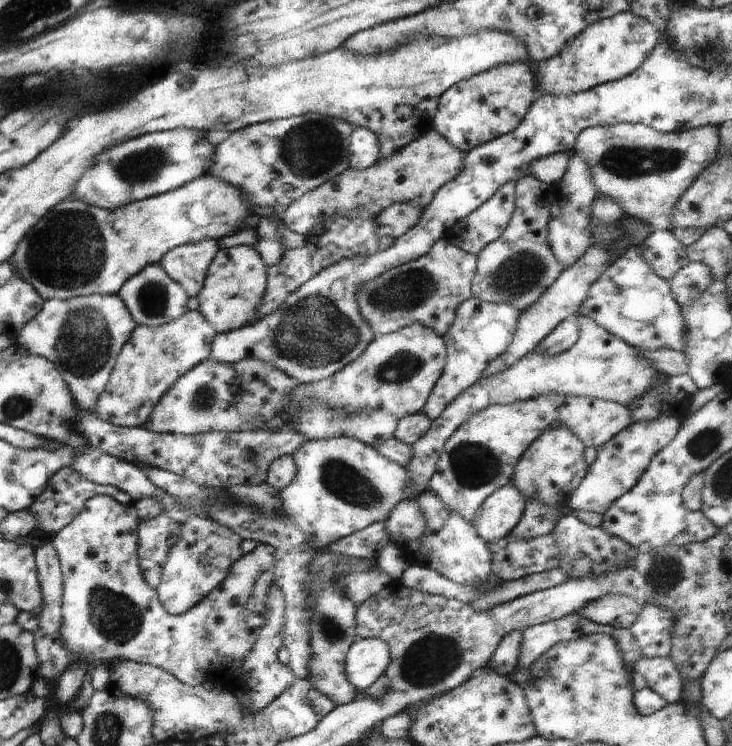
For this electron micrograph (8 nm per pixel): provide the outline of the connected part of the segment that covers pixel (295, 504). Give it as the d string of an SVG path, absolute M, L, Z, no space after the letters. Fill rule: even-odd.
M333 437L328 439L314 439L306 442L293 456L298 472L294 481L278 491L276 496L280 502L280 510L283 514L284 524L296 524L302 532L312 536L312 546L322 551L328 546L350 534L363 530L376 522L384 521L391 510L403 499L415 499L418 492L414 494L410 488L410 478L402 466L396 462L390 462L386 456L382 456L376 448L360 442L360 440L349 437Z

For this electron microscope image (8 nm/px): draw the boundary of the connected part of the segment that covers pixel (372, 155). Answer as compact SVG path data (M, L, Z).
M363 127L356 128L350 134L347 149L347 166L354 170L366 170L379 161L380 144L376 134Z

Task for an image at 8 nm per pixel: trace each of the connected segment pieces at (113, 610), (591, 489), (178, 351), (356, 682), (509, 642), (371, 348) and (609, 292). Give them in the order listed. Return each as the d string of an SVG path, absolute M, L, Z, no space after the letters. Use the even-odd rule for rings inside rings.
M99 495L84 502L82 510L58 530L51 542L63 578L62 640L71 654L94 664L114 660L147 663L166 670L190 686L209 685L224 676L238 675L246 656L256 643L258 632L266 622L266 594L274 583L275 549L258 543L256 548L238 558L218 588L188 612L172 615L159 602L143 578L138 559L138 511L134 502L121 504L110 496Z
M658 418L648 422L634 422L610 438L603 446L596 448L596 461L589 466L586 476L569 497L568 506L572 512L592 512L604 515L620 496L627 494L646 472L652 458L664 446L670 444L678 433L681 420Z
M198 310L187 311L181 318L161 326L137 325L130 340L122 346L116 358L114 368L112 368L110 378L108 378L108 384L104 386L104 390L96 400L95 412L105 422L110 422L110 424L118 427L144 427L150 414L152 414L152 410L154 410L154 406L160 402L160 398L184 374L193 370L194 366L209 359L210 346L218 338L218 334L221 332L218 332L212 324L208 324L208 320L202 318L202 314Z
M356 638L345 660L346 677L358 692L365 692L384 674L390 654L382 638Z
M512 630L508 632L498 648L494 652L489 668L493 669L498 675L511 676L518 668L518 656L520 656L520 646L522 632Z
M414 322L412 326L400 328L396 332L376 335L354 362L346 364L332 378L299 383L290 392L288 414L293 417L301 408L308 410L318 404L332 404L346 412L382 410L396 419L421 413L442 375L446 360L447 349L443 337L432 328Z
M631 245L626 252L616 258L614 262L608 264L604 268L604 272L594 280L594 284L588 290L589 298L586 298L580 308L578 308L579 316L589 316L590 320L594 320L598 326L602 326L604 330L608 330L612 336L620 338L622 342L639 351L671 349L674 351L686 350L686 322L682 318L682 310L675 302L674 296L670 290L669 282L659 278L644 260L642 252L635 246Z

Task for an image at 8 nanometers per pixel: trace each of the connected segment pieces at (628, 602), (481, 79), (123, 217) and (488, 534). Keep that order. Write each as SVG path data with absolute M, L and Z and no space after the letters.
M604 594L602 598L582 606L579 614L600 625L630 629L638 618L640 608L634 598L622 594Z
M528 63L494 66L448 88L438 100L433 129L464 154L494 138L509 134L522 122L530 104L538 96L537 76Z
M210 173L194 178L176 190L144 198L116 210L94 207L78 199L65 199L32 226L10 261L16 262L20 278L30 283L44 301L52 298L68 300L78 296L106 296L118 293L128 278L139 274L150 264L160 263L170 250L179 245L230 237L236 228L242 227L249 215L246 196L228 182L210 176Z
M512 482L494 490L474 518L480 538L486 543L496 542L511 534L522 518L524 500L520 490Z

